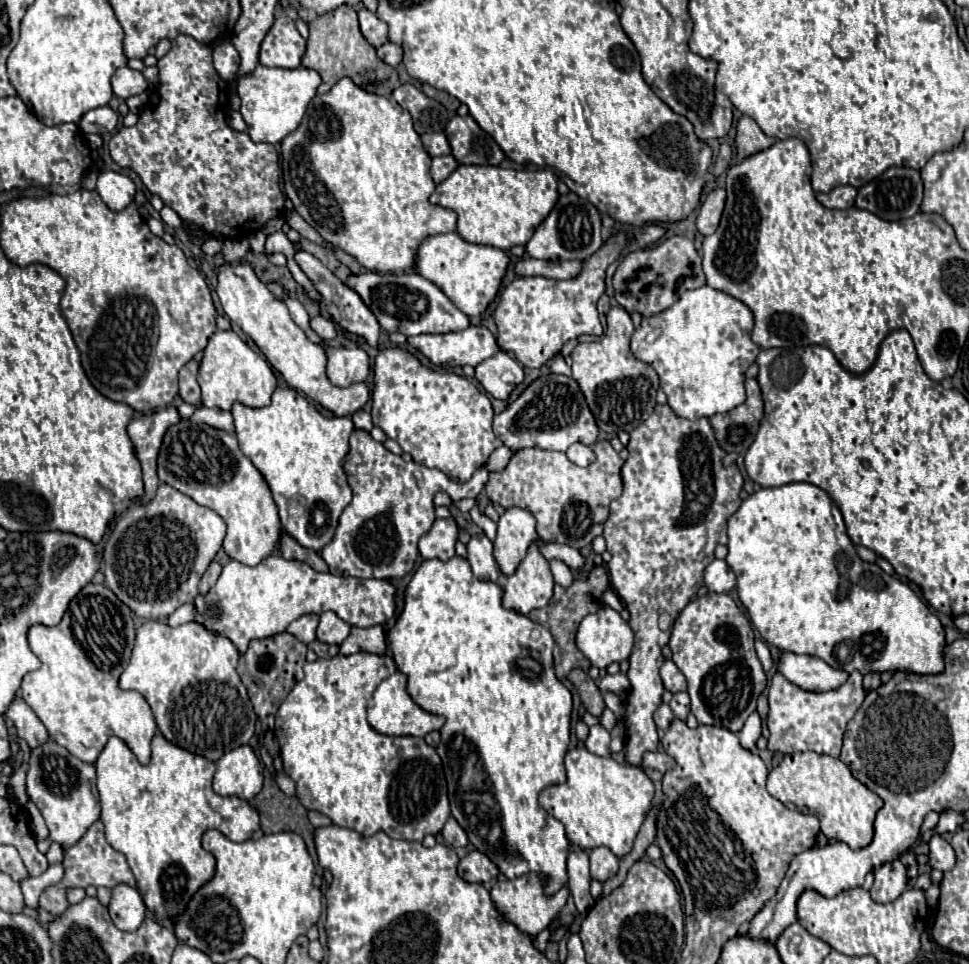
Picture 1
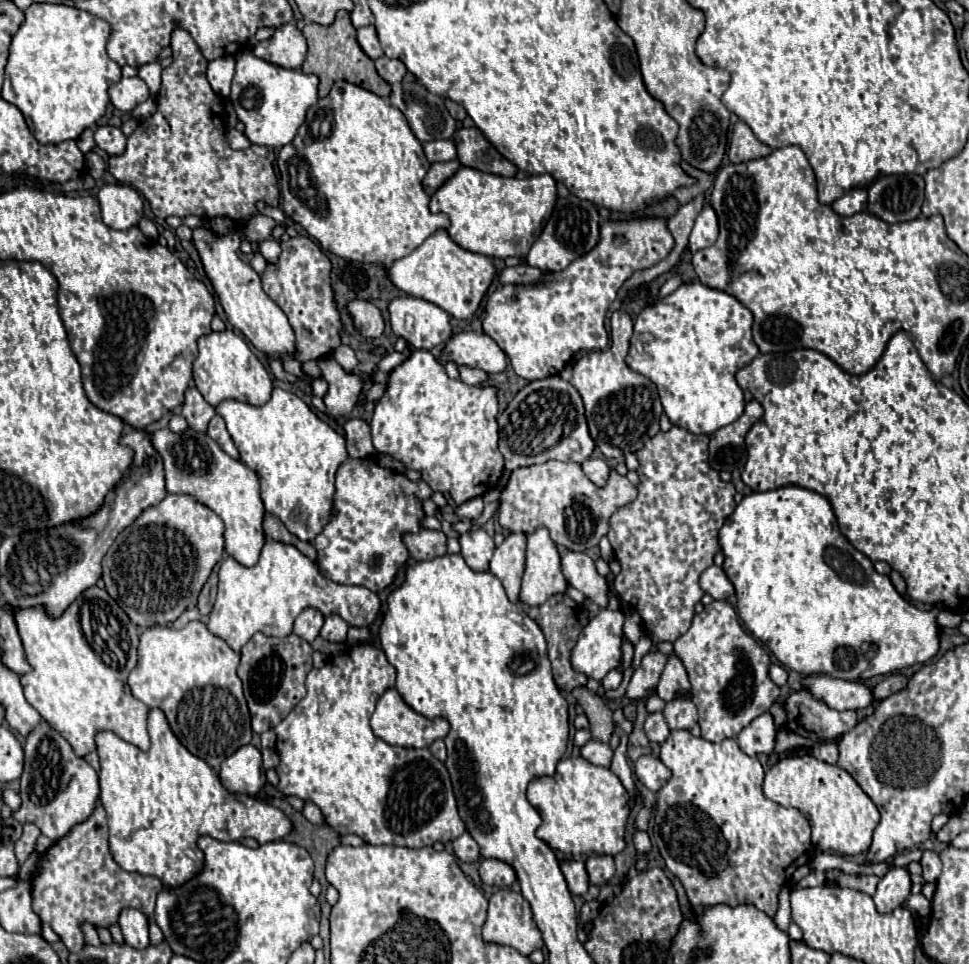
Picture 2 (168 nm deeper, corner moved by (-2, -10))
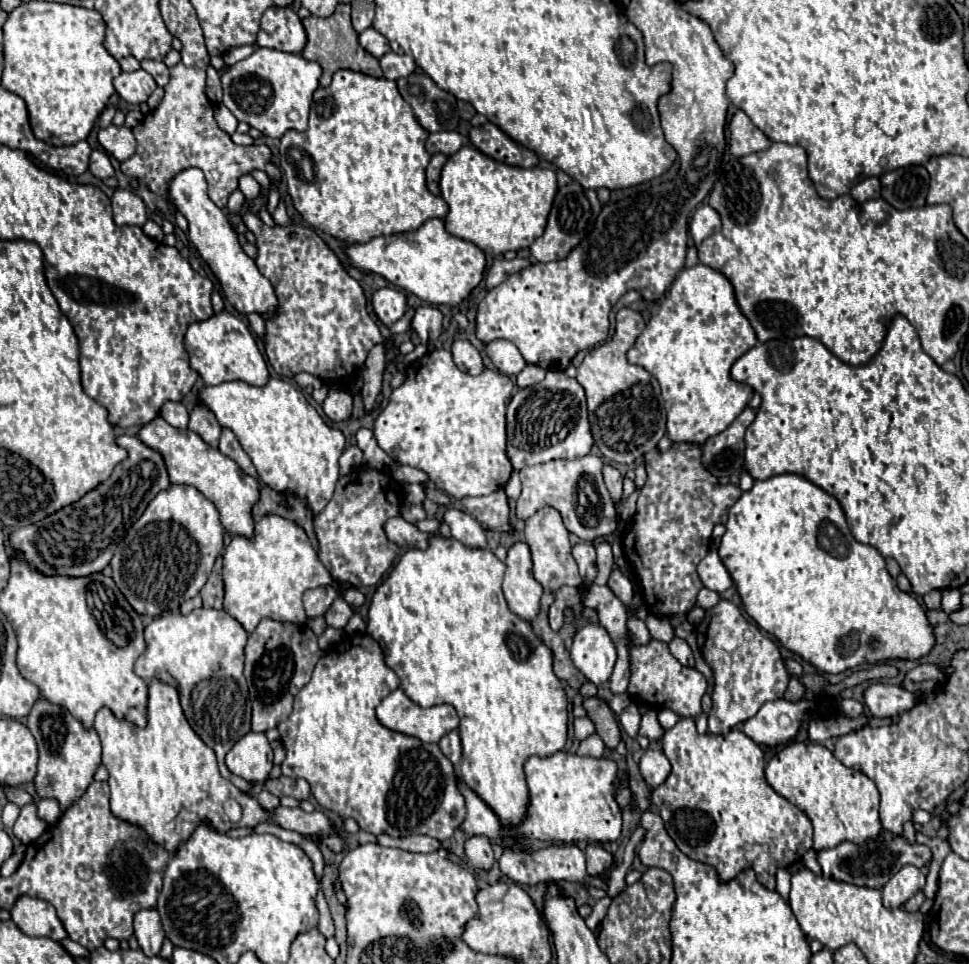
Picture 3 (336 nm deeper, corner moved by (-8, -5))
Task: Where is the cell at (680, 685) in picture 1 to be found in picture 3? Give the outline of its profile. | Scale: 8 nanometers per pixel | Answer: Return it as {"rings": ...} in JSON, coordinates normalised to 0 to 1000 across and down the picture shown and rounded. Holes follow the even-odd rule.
{"rings":[[[696,661],[689,669],[691,669],[691,677],[693,677],[704,690],[716,692],[716,679],[714,679],[714,673],[712,673],[712,669],[710,669],[706,663]]]}

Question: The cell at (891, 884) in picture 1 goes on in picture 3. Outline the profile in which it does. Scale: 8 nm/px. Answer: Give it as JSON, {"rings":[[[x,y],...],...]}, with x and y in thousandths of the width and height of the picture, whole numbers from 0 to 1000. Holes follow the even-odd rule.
{"rings":[[[935,897],[929,901],[912,920],[910,920],[910,930],[912,930],[912,941],[931,941],[945,924],[954,920],[954,908],[947,899]]]}

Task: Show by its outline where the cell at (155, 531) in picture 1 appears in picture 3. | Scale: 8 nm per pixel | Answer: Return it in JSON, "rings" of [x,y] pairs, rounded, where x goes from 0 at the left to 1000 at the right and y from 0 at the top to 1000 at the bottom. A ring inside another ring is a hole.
{"rings":[[[175,503],[171,509],[165,509],[155,520],[147,536],[130,551],[128,559],[122,563],[120,574],[114,582],[114,588],[118,592],[116,599],[122,611],[132,621],[132,626],[140,632],[140,636],[155,638],[155,640],[167,638],[171,634],[184,636],[186,626],[204,617],[229,567],[231,567],[231,547],[227,543],[227,534],[223,526],[202,505]]]}

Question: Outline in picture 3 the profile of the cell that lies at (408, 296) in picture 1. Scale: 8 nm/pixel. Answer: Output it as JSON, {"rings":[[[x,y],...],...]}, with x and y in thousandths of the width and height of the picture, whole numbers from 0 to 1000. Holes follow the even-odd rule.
{"rings":[[[446,316],[431,318],[425,331],[425,341],[431,345],[436,356],[450,354],[456,343],[456,325]]]}

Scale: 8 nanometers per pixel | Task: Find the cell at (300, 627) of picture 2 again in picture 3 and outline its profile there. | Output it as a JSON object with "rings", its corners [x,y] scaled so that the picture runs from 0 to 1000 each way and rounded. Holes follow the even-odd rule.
{"rings":[[[345,607],[338,609],[326,609],[322,613],[314,615],[314,632],[318,640],[334,638],[336,632],[343,628],[343,623],[349,619],[349,613]]]}

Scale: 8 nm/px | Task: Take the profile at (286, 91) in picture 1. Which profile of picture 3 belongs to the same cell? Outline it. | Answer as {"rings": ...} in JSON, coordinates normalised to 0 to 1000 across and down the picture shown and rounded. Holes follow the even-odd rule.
{"rings":[[[264,49],[264,53],[256,61],[250,61],[239,70],[227,74],[231,92],[229,107],[246,126],[254,126],[275,142],[291,142],[297,134],[314,136],[318,132],[322,96],[328,90],[330,78],[330,67],[314,61],[312,57]]]}

